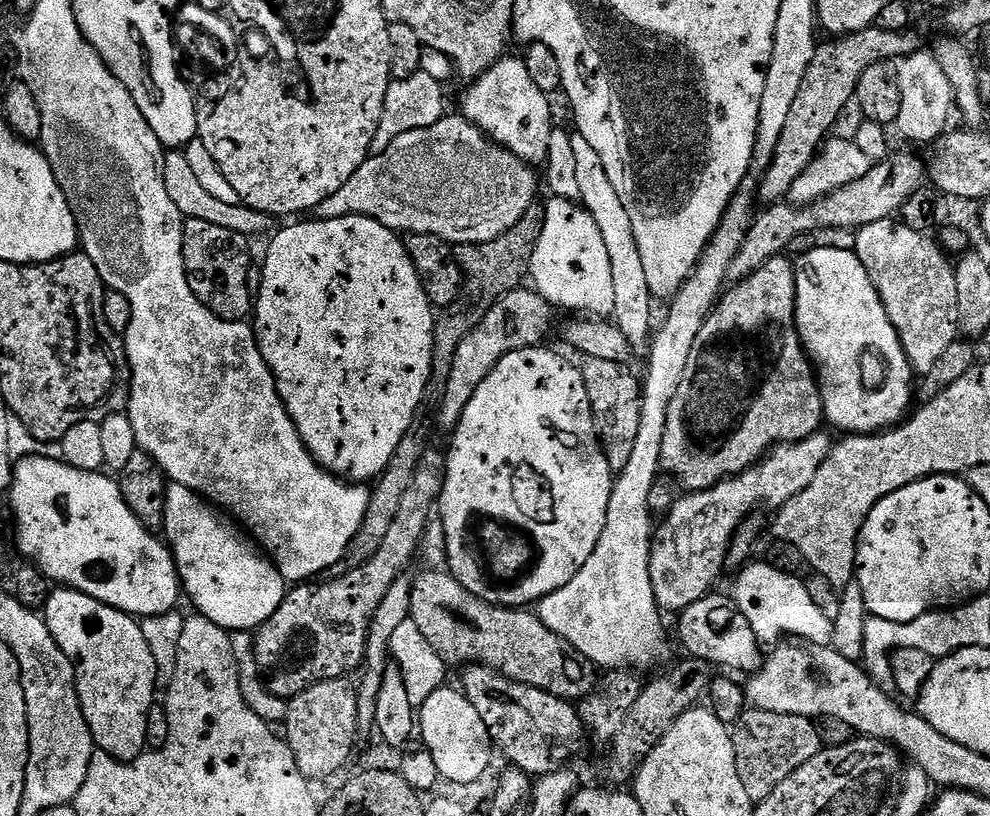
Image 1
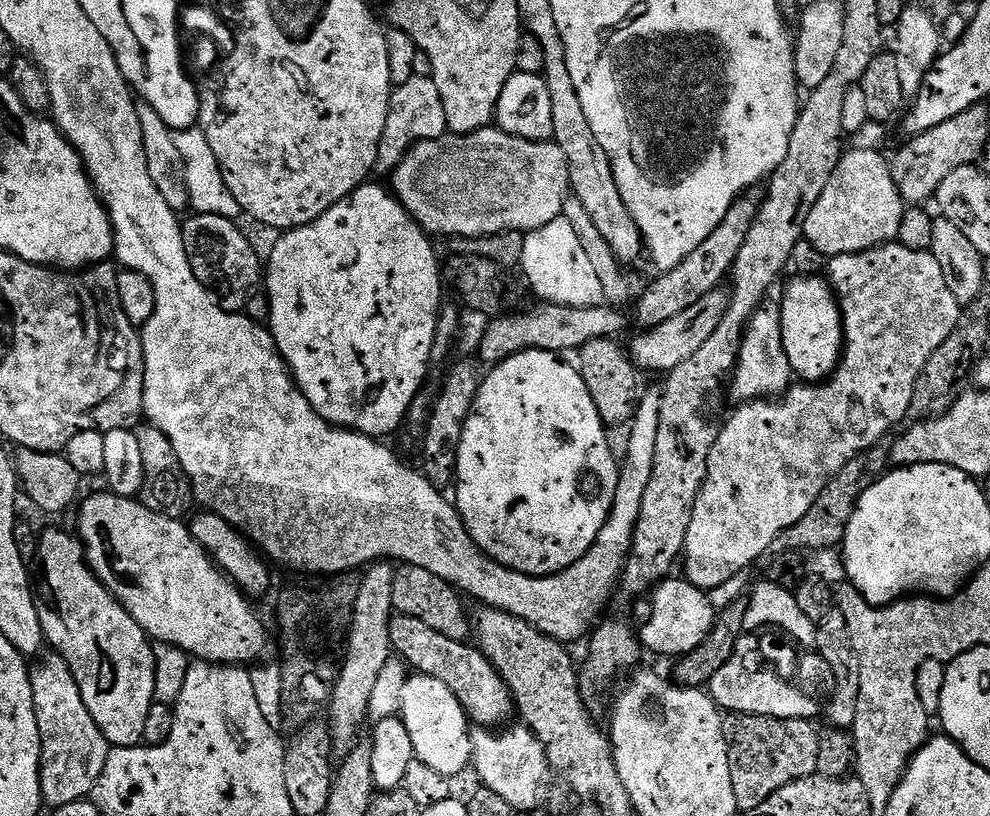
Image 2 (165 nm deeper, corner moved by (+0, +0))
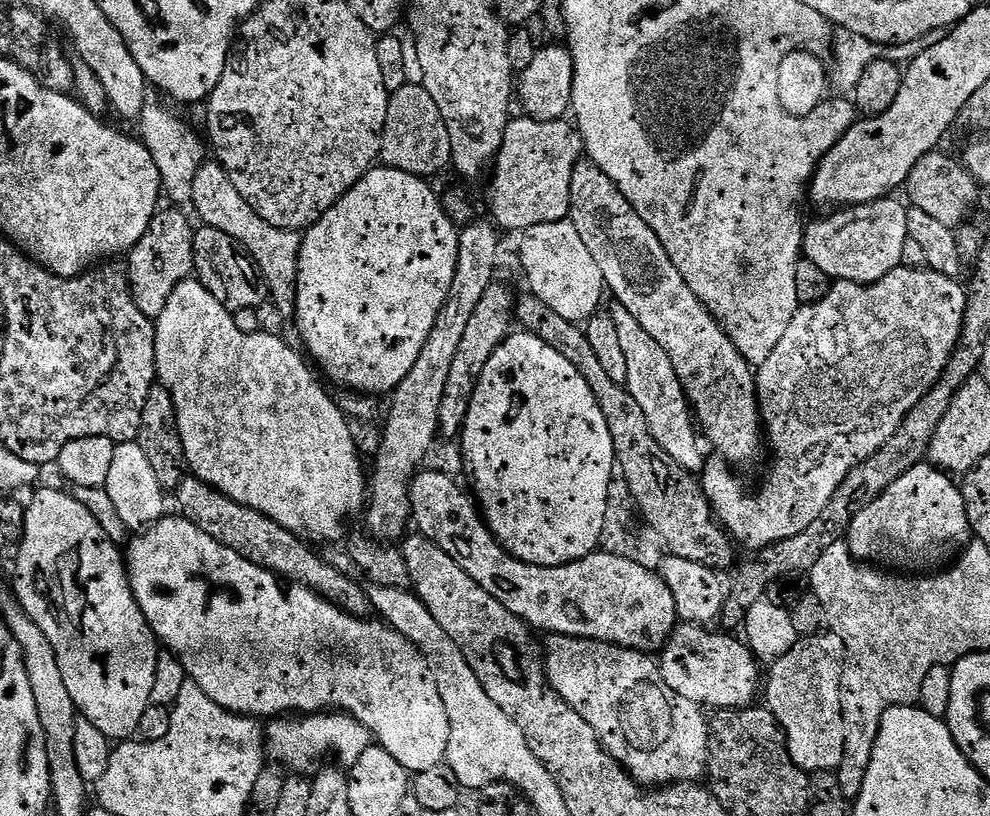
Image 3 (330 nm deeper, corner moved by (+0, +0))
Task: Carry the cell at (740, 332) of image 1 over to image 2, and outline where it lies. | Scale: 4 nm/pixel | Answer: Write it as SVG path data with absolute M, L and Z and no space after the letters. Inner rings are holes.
M765 303L757 309L745 327L744 337L740 343L740 356L736 359L736 371L730 377L732 396L736 399L736 402L776 398L788 391L793 380L794 373L790 366L790 358L786 358L786 350L782 342L782 322L780 321L779 307L775 303Z

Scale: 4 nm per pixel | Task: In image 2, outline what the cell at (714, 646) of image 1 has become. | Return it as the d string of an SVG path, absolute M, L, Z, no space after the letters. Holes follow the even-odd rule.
M669 578L660 581L650 593L652 609L648 612L648 621L644 629L639 629L641 645L660 656L679 658L694 650L710 634L716 622L717 609L713 608L707 591L695 588L687 578Z

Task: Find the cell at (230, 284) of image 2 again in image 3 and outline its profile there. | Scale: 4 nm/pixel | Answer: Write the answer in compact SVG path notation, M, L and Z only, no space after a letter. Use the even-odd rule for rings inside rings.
M197 227L194 238L194 262L196 263L194 272L200 283L204 284L206 290L210 290L210 294L214 294L214 298L218 298L218 302L222 302L225 308L259 309L262 304L269 303L268 284L260 275L260 269L256 267L247 250L241 248L237 240L230 238L230 234L217 228Z

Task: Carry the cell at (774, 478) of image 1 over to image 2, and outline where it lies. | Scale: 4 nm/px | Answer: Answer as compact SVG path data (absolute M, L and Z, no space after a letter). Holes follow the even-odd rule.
M898 242L881 244L878 248L871 248L865 252L855 252L854 254L842 254L833 256L827 261L826 276L832 286L832 291L836 293L837 300L840 301L840 317L844 319L844 351L840 357L836 371L823 382L796 382L789 387L788 391L779 398L765 398L763 400L749 400L741 403L740 408L721 427L716 434L716 441L710 450L708 459L708 473L704 479L704 484L700 487L698 498L694 502L694 510L690 518L690 530L686 530L686 542L684 543L684 554L682 557L683 575L701 590L709 590L720 586L722 582L729 581L734 574L740 571L751 569L751 564L759 556L769 555L768 547L775 542L779 536L783 537L789 528L795 528L804 515L814 506L814 502L822 494L822 490L850 462L861 452L872 448L885 439L884 436L903 416L907 417L912 411L912 399L914 398L914 386L934 350L946 342L952 333L957 331L961 323L961 304L956 301L954 294L950 294L950 286L946 286L946 278L942 278L942 266L938 266L938 258L934 254L924 250L910 250Z

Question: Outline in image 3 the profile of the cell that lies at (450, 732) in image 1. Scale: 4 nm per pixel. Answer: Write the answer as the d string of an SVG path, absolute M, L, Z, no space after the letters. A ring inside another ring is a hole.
M162 518L160 519L160 521L157 522L157 524L152 525L152 527L143 529L142 534L137 535L140 537L137 538L136 544L132 544L129 546L129 548L126 548L128 581L130 582L130 586L132 587L133 592L136 593L136 601L138 602L138 606L140 608L143 608L144 610L144 617L146 618L146 622L148 624L151 624L152 626L152 633L155 634L157 641L159 641L159 643L163 645L165 649L167 649L166 647L168 647L170 651L176 652L172 654L174 654L175 659L179 661L179 663L184 665L185 673L190 674L191 679L199 683L202 691L204 691L204 693L206 693L210 698L214 698L214 702L222 704L228 712L247 714L253 718L268 718L271 717L273 714L324 714L327 713L329 710L341 708L341 710L336 710L339 710L341 713L353 716L355 720L359 720L360 724L369 728L369 730L373 734L375 743L377 745L383 746L384 749L388 752L392 752L394 756L402 762L402 766L404 768L407 768L409 770L419 770L422 768L429 768L430 766L438 766L445 759L445 757L447 757L448 719L446 718L446 706L442 706L440 704L440 691L438 690L438 682L432 675L431 666L424 662L424 657L419 655L416 649L409 645L407 640L401 638L401 636L399 636L397 632L386 630L385 625L383 623L377 622L377 624L364 624L368 622L362 622L361 617L347 615L340 608L330 606L328 601L321 600L320 595L318 595L317 592L309 592L300 584L293 584L291 582L282 583L280 577L272 575L272 572L270 570L266 570L265 568L256 568L254 566L254 562L240 559L240 555L237 552L233 552L231 548L227 548L226 546L222 546L221 544L216 544L214 542L214 538L210 538L206 534L206 530L202 530L201 528L193 528L189 520L183 518L175 518L176 520L168 519L169 518Z

